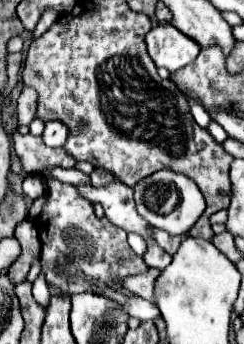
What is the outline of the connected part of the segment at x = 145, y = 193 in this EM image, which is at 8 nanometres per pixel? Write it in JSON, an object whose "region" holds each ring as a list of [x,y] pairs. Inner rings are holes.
{"region":[[[170,169],[158,171],[134,187],[134,199],[136,199],[136,211],[156,229],[164,229],[170,235],[184,235],[192,229],[192,225],[198,221],[198,217],[204,213],[204,197],[194,181],[188,177],[174,173]]]}

